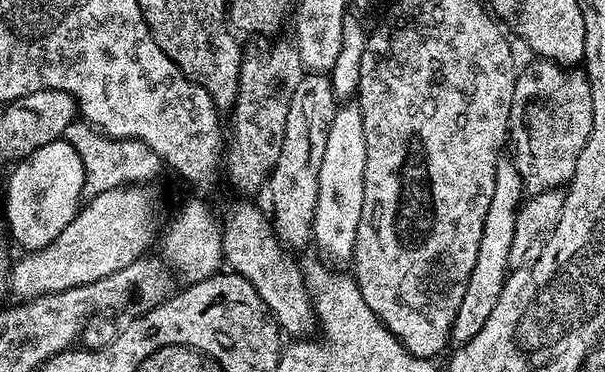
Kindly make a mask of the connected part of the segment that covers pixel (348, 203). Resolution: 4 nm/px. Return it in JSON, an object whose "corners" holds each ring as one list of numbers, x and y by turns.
{"corners":[[343,102,336,107,329,126,329,138,325,138,325,155,321,158,321,178,317,190,313,240,316,245,319,243,324,257,347,261,354,257,364,194,365,126,358,103]]}

